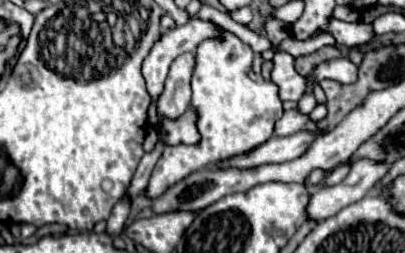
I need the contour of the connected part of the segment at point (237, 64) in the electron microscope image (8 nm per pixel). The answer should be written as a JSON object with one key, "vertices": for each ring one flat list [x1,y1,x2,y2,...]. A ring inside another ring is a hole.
{"vertices":[[223,31,223,41,207,39,197,47,197,65,191,79,191,107,197,111,197,131,201,141,195,145,167,145,163,149,163,155,157,161,147,185,147,195,151,199,159,197,165,187,185,179,185,175,191,175,203,167,213,167,231,157,245,155,273,137,275,123,283,115,283,105,275,83,255,83,247,77,253,55,255,53,249,45,241,43,227,31]]}

